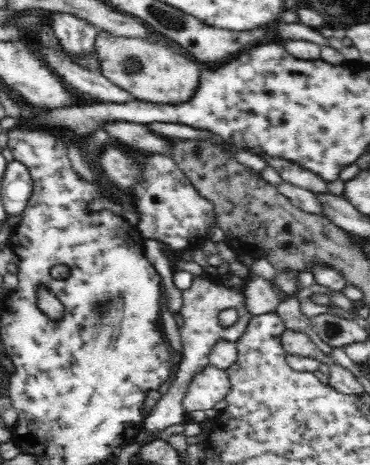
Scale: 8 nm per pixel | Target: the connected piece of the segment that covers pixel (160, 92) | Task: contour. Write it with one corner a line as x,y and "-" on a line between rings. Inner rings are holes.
99,29
99,33
95,38
94,53
100,64
98,69
105,78
108,78
118,87
132,93
136,99
152,101
152,103
184,103
198,89
198,83
200,83
198,63
192,63
185,56
178,55
176,51
172,51
168,47
162,47
158,43
164,42
148,40
148,38
142,37
121,37

